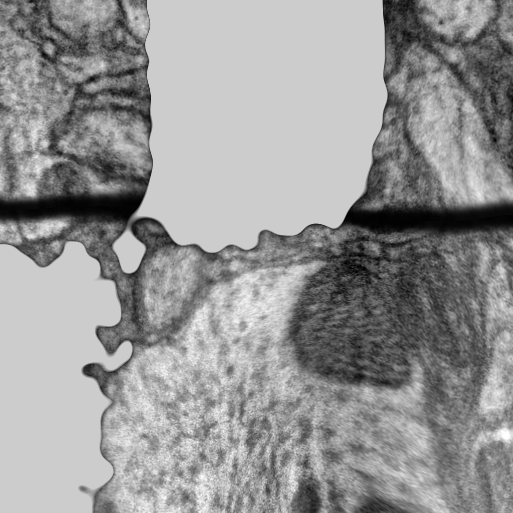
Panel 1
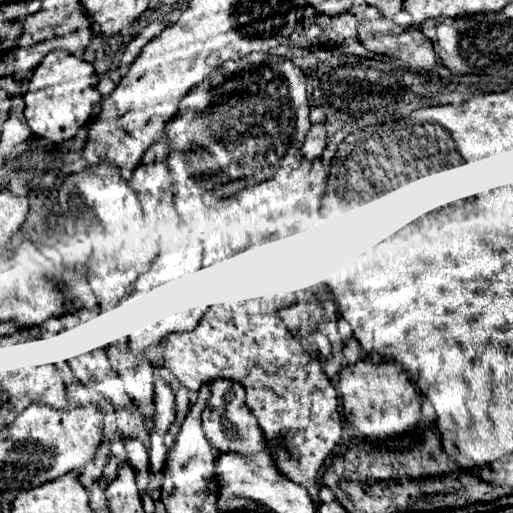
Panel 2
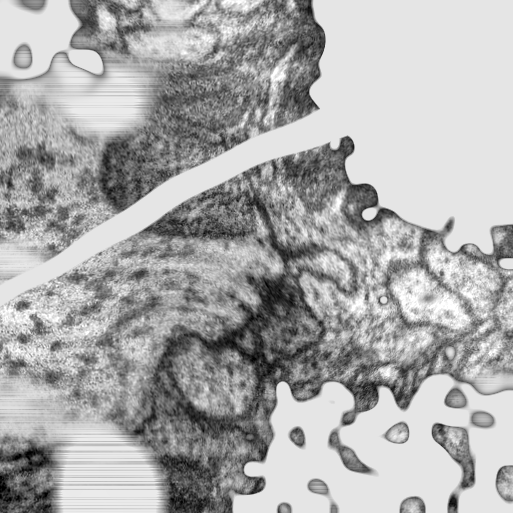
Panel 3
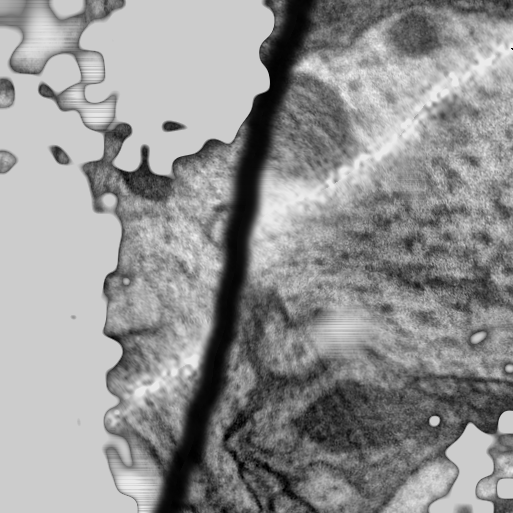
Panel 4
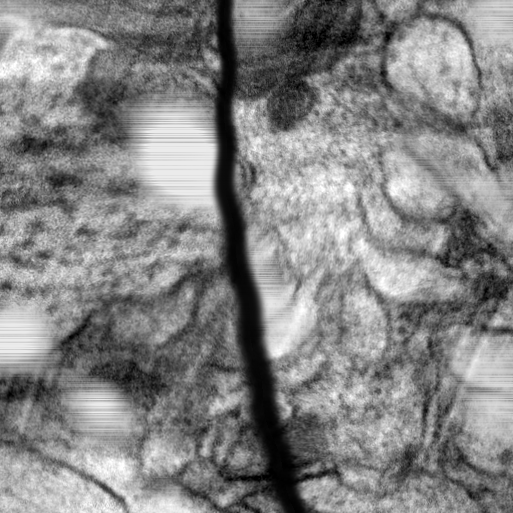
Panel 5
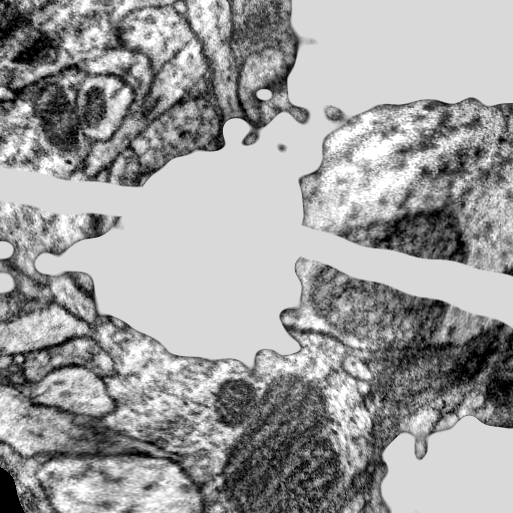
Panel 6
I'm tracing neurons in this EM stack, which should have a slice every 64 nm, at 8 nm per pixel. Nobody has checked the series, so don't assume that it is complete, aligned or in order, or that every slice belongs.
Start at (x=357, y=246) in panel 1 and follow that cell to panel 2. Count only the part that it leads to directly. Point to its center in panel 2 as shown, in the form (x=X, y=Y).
(x=315, y=140)

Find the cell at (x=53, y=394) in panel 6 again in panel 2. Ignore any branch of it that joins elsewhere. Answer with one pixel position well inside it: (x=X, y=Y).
(x=98, y=212)

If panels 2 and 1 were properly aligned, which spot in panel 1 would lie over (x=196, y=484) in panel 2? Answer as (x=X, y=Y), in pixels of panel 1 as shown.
(x=110, y=143)

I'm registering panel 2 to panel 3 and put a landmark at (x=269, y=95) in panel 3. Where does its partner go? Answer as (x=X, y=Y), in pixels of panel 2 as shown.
(x=304, y=95)

